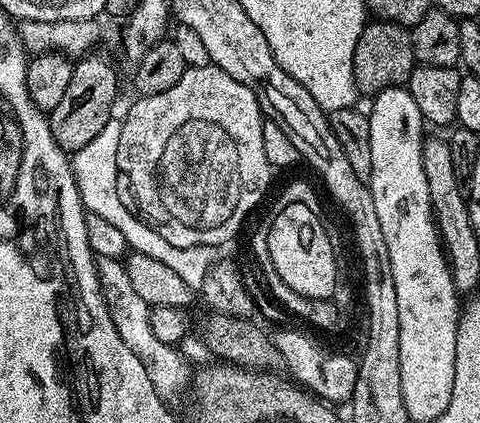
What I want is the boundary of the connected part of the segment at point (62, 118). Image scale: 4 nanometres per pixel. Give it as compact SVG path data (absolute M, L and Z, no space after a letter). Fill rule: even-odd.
M87 55L80 65L76 64L71 71L69 91L65 91L65 99L50 110L49 120L56 143L63 148L64 153L73 155L85 143L89 143L105 127L105 123L113 120L111 113L115 109L115 96L119 93L119 81L115 78L115 69L103 57Z

